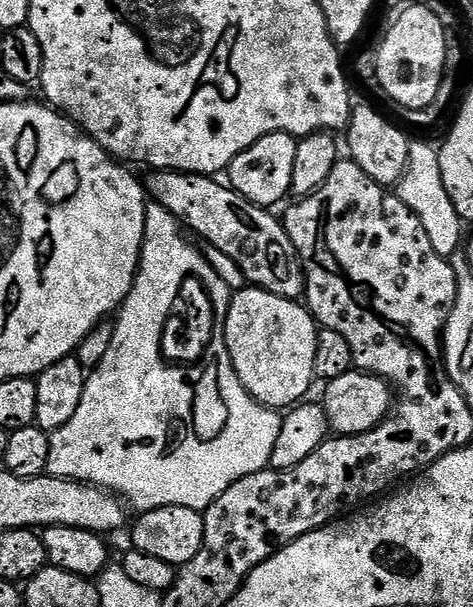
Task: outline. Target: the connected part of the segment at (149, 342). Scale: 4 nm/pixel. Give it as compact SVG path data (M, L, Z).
M147 203L138 275L134 277L134 287L127 294L125 304L117 313L112 346L108 346L108 354L104 354L102 361L87 375L84 394L80 398L80 406L76 406L76 414L72 414L72 418L68 418L68 422L64 422L64 426L56 429L50 437L50 453L46 467L49 475L57 476L60 480L77 480L79 484L89 484L117 494L123 501L128 502L131 509L138 508L139 513L164 506L184 506L205 513L210 504L216 502L216 498L220 498L224 490L228 490L228 486L240 482L240 478L248 478L248 474L263 471L269 465L272 446L276 446L276 438L280 435L282 425L282 416L275 409L259 404L240 382L226 345L226 315L230 309L232 291L205 260L203 249L198 246L193 248L186 241L185 235L187 236L187 233L178 219L168 214L164 206Z

